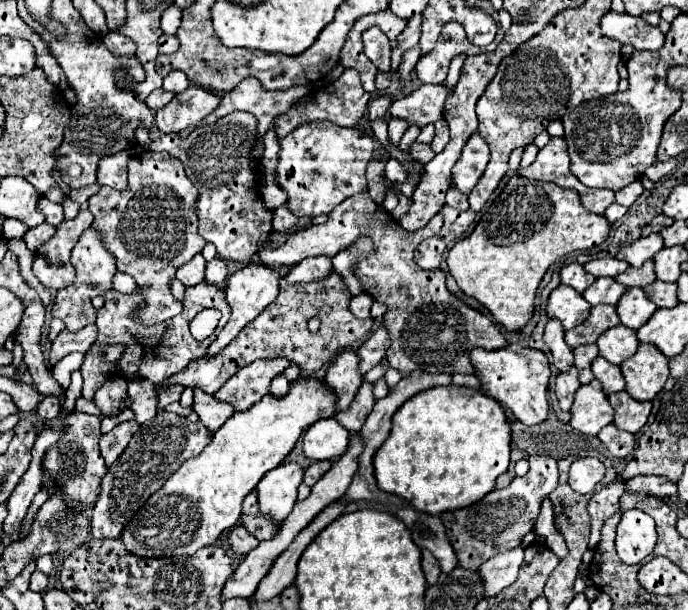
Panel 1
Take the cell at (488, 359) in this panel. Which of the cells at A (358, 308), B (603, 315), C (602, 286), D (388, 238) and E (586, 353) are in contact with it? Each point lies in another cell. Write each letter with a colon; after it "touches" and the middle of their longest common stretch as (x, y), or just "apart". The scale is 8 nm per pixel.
A: apart
B: apart
C: apart
D: touches (483, 348)
E: apart

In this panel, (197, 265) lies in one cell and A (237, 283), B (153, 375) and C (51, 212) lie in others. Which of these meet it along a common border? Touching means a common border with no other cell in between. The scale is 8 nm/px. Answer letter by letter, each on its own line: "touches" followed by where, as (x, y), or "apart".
A: apart
B: touches (195, 285)
C: apart

